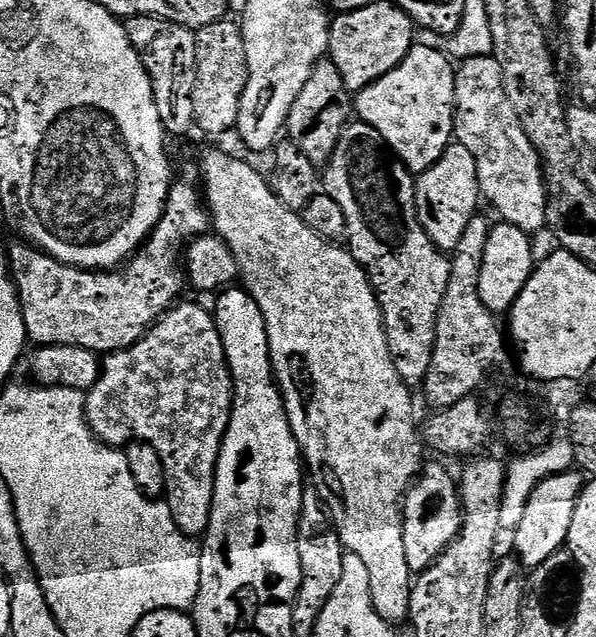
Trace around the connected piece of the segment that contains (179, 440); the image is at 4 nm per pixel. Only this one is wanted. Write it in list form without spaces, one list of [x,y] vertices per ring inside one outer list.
[[[177,303],[149,328],[134,346],[103,357],[100,377],[84,398],[84,417],[97,440],[127,446],[136,440],[158,450],[166,474],[166,500],[176,525],[189,538],[207,533],[216,485],[216,463],[232,413],[232,375],[222,346],[216,317],[200,304]]]

